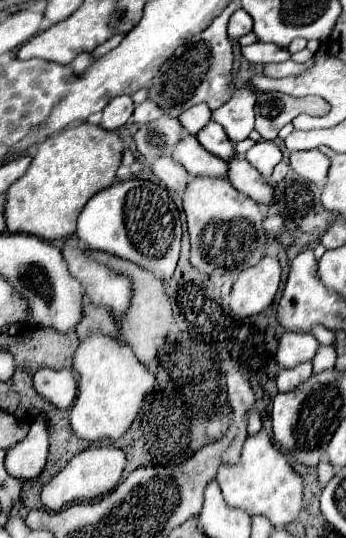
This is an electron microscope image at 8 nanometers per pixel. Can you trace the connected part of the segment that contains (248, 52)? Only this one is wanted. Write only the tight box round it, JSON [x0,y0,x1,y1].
[241,43,291,63]

